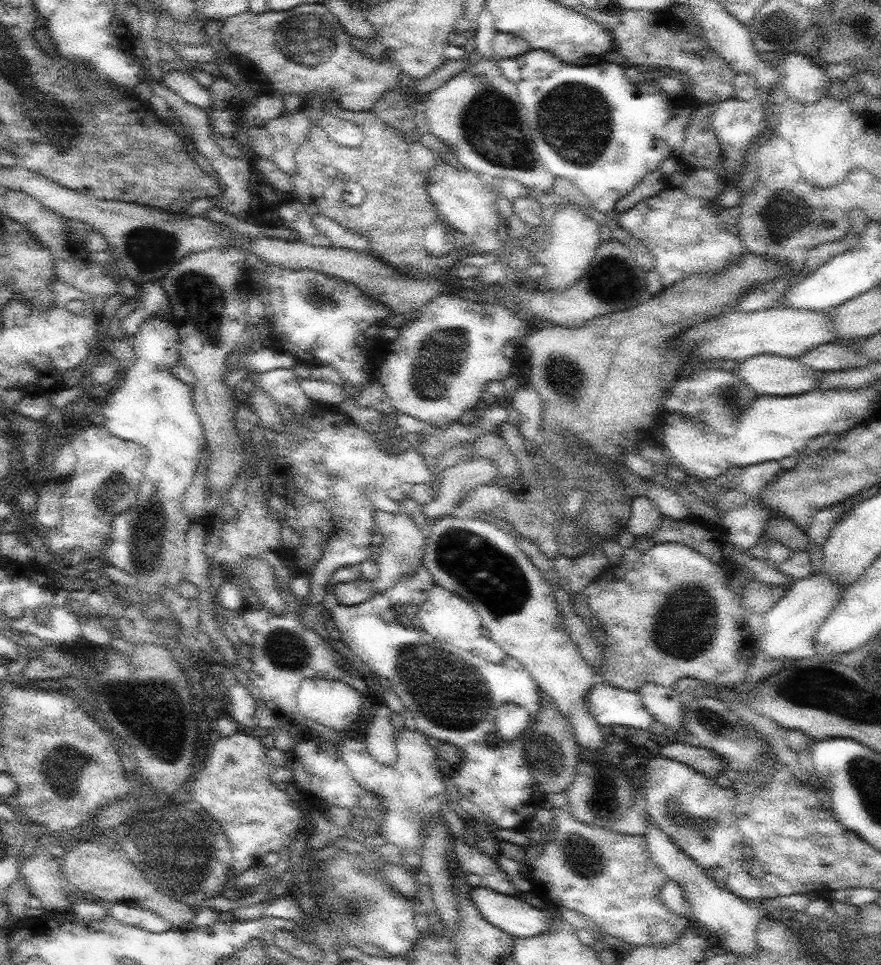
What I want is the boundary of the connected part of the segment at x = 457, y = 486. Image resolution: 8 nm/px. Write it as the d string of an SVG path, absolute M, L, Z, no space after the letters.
M490 459L460 461L444 469L442 494L420 510L424 516L436 520L446 514L457 514L458 506L479 484L489 484L499 473L499 466Z

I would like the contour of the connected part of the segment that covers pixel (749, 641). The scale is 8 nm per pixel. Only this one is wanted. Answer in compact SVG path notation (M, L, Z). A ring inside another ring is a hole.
M665 543L656 544L652 548L640 552L635 545L624 549L621 562L611 564L604 570L594 582L590 583L586 588L586 601L592 613L592 620L589 623L595 623L596 626L604 630L604 645L602 645L604 653L604 664L601 666L602 683L608 683L621 689L637 691L644 683L656 683L665 687L674 687L678 680L682 678L697 678L702 682L707 682L710 687L722 686L731 688L741 683L747 676L755 655L755 640L751 634L750 628L746 625L747 617L743 613L741 601L736 593L730 589L730 578L726 575L726 571L716 565L716 562L708 559L703 553L697 552L696 549L686 544Z

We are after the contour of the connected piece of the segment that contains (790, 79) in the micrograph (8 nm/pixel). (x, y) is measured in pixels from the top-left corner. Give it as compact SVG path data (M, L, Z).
M790 54L783 68L781 81L786 98L810 105L829 94L828 86L831 81L826 69L817 60L806 58L802 54Z

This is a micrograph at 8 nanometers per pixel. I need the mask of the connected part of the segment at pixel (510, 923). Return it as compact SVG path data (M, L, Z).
M472 887L471 900L490 924L514 937L528 938L544 933L553 917L547 911L547 906L538 909L518 896L486 887Z

